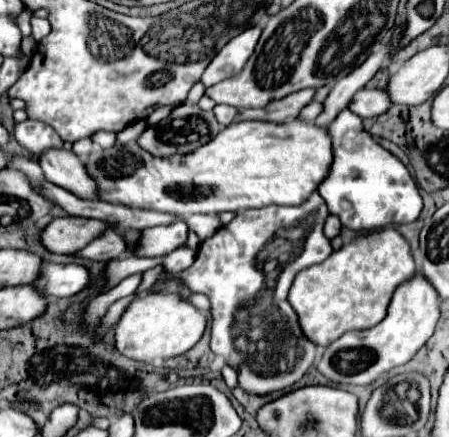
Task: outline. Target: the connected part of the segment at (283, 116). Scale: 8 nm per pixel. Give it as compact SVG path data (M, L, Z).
M303 89L297 93L291 93L289 97L283 97L279 101L269 103L263 109L245 109L241 111L243 119L259 119L259 121L275 121L275 123L285 123L293 121L299 117L299 111L313 101L315 89Z

